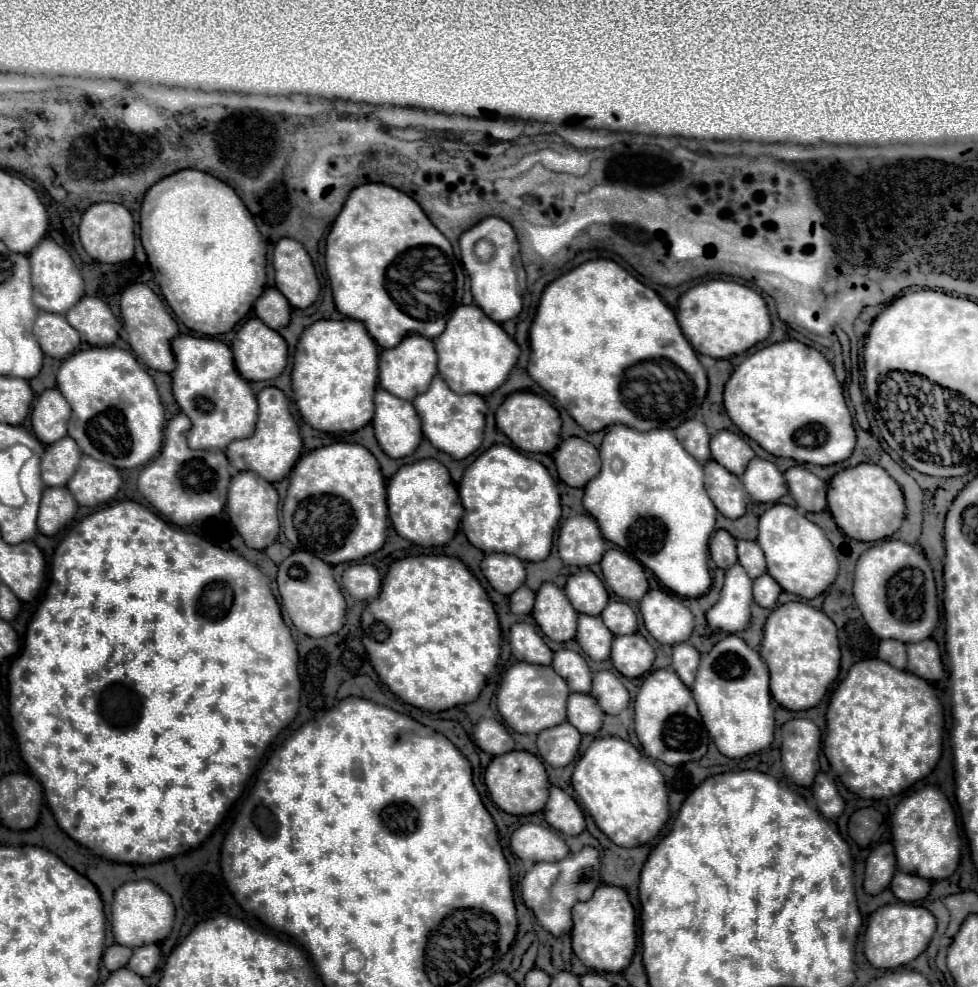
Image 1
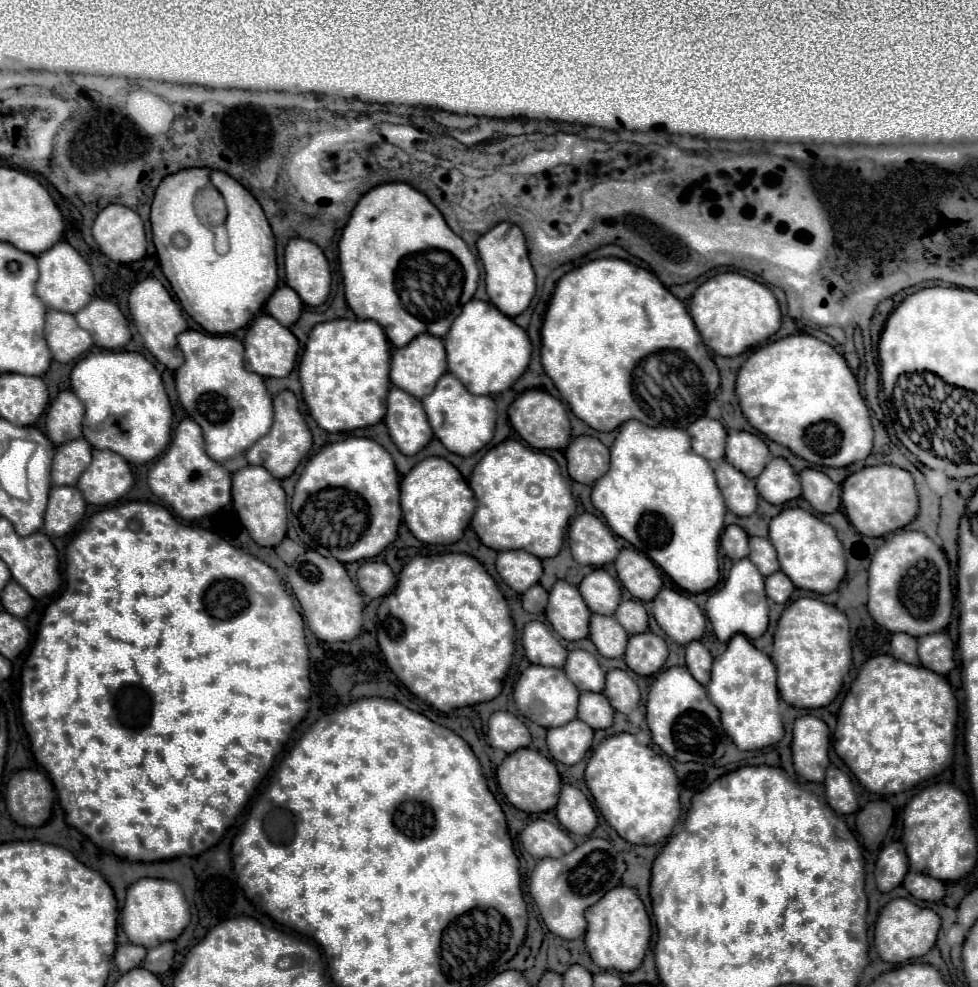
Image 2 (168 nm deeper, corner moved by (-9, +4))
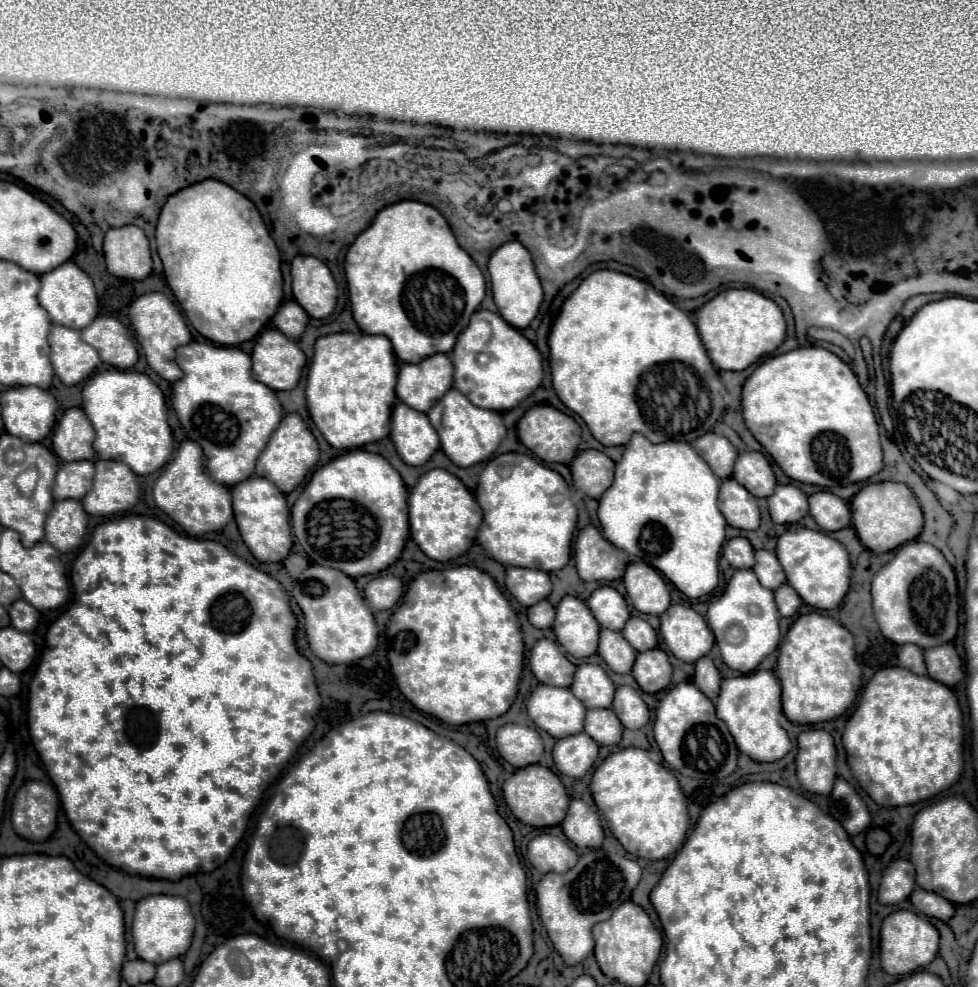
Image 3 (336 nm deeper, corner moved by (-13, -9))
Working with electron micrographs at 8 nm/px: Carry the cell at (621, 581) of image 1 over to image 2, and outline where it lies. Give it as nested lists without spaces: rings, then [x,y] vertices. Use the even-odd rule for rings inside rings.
[[[623,548],[615,560],[615,570],[621,584],[639,600],[653,600],[663,586],[659,568],[637,550]]]

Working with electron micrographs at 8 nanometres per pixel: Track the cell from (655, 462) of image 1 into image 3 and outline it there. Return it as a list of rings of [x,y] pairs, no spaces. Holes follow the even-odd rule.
[[[635,433],[615,469],[615,481],[599,499],[599,523],[605,539],[657,571],[691,599],[709,595],[719,583],[719,551],[725,541],[725,517],[717,507],[719,479],[685,441],[651,443]]]

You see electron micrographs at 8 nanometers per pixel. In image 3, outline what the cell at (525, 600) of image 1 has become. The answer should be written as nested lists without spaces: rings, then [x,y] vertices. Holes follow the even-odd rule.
[[[545,599],[529,609],[529,621],[537,629],[549,629],[555,619],[555,607]]]

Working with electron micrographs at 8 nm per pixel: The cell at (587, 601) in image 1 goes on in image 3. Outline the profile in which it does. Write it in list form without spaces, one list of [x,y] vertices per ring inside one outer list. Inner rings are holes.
[[[599,587],[591,593],[591,597],[587,599],[589,609],[593,611],[593,617],[597,619],[597,623],[605,629],[611,631],[621,631],[629,619],[629,609],[627,603],[623,599],[623,595],[619,591],[615,591],[613,587]]]

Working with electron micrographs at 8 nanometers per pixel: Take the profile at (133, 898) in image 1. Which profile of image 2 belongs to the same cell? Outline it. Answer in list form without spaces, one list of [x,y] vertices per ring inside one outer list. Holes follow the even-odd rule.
[[[141,878],[129,886],[121,916],[123,916],[121,924],[127,938],[137,946],[153,948],[161,942],[175,940],[183,932],[183,928],[189,924],[189,906],[177,882],[159,878]]]

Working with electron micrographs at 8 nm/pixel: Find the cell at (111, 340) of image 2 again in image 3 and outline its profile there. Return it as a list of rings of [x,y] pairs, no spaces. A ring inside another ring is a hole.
[[[97,317],[89,327],[81,329],[81,339],[95,347],[105,363],[117,369],[129,369],[139,359],[129,329],[115,317]]]

